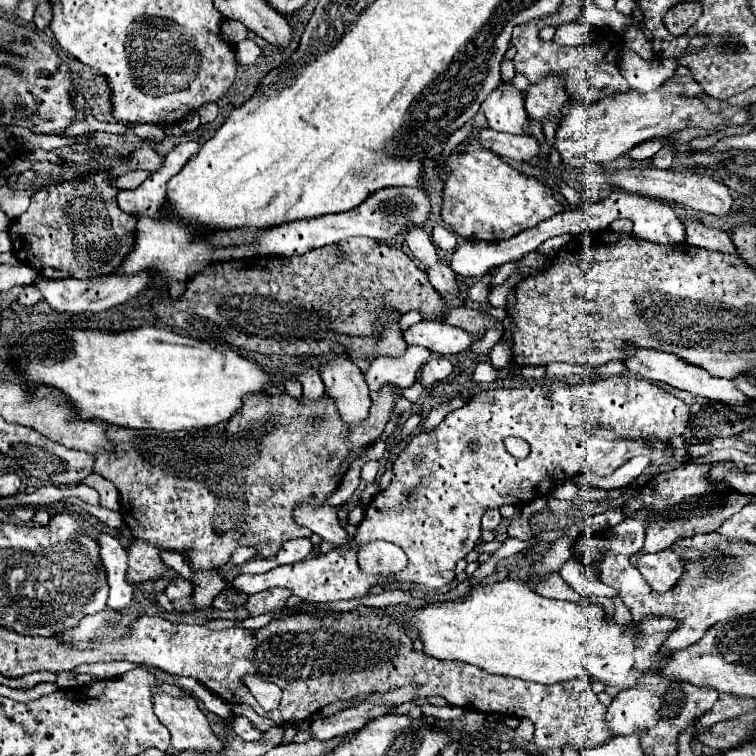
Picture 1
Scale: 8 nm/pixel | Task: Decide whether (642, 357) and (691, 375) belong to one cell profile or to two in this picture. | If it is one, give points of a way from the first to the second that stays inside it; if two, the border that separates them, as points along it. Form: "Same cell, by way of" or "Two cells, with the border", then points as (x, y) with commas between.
Same cell, by way of (666, 366)

